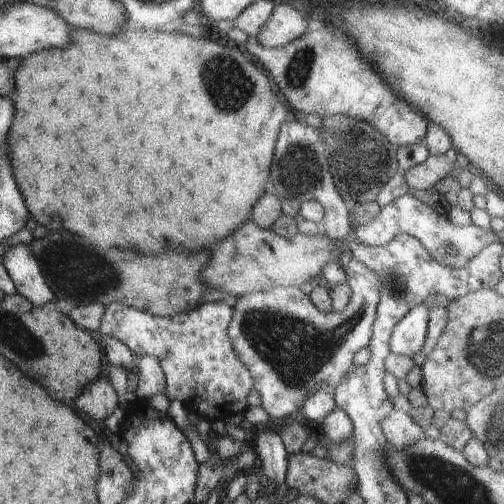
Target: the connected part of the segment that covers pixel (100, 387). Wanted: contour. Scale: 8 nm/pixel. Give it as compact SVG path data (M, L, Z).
M104 374L92 380L75 397L75 410L93 420L104 420L118 406L117 394Z

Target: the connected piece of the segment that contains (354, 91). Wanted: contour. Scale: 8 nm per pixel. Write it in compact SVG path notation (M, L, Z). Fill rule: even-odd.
M275 6L254 36L247 36L241 49L261 62L273 86L277 86L291 108L319 116L345 114L361 118L377 128L379 134L396 148L421 142L426 133L427 120L409 104L393 96L373 66L359 56L357 48L353 48L347 38L343 38L341 30L333 26L321 26L307 32L303 30L305 18L301 12L291 6ZM301 32L303 36L299 36Z

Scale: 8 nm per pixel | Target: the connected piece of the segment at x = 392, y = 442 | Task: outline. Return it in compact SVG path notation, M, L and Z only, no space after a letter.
M391 409L380 420L380 427L388 444L396 449L407 448L417 439L427 438L411 417L397 409Z

